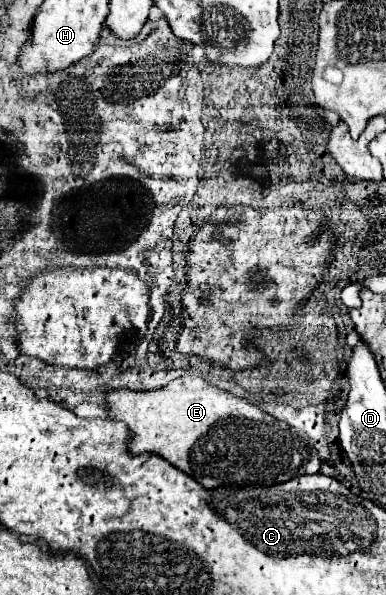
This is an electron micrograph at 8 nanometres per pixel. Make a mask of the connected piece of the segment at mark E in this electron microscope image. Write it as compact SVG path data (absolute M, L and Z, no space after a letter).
M182 376L182 378L176 378L172 380L170 384L166 384L164 388L158 388L158 390L146 390L146 392L132 392L132 390L112 390L108 396L108 410L110 410L110 418L112 420L122 420L132 432L134 432L134 438L130 440L130 450L134 454L140 454L140 452L156 452L160 454L162 458L166 458L170 464L174 464L176 468L180 468L182 472L186 472L188 476L192 476L194 480L198 480L204 488L216 488L216 486L272 486L276 482L286 482L286 480L292 480L296 476L304 476L304 474L318 474L320 472L320 454L318 450L310 444L310 438L306 434L302 434L300 430L288 426L286 422L282 420L276 420L274 416L266 414L262 408L258 408L256 404L248 402L246 398L240 398L240 396L234 396L210 382L206 382L204 378L200 376Z

